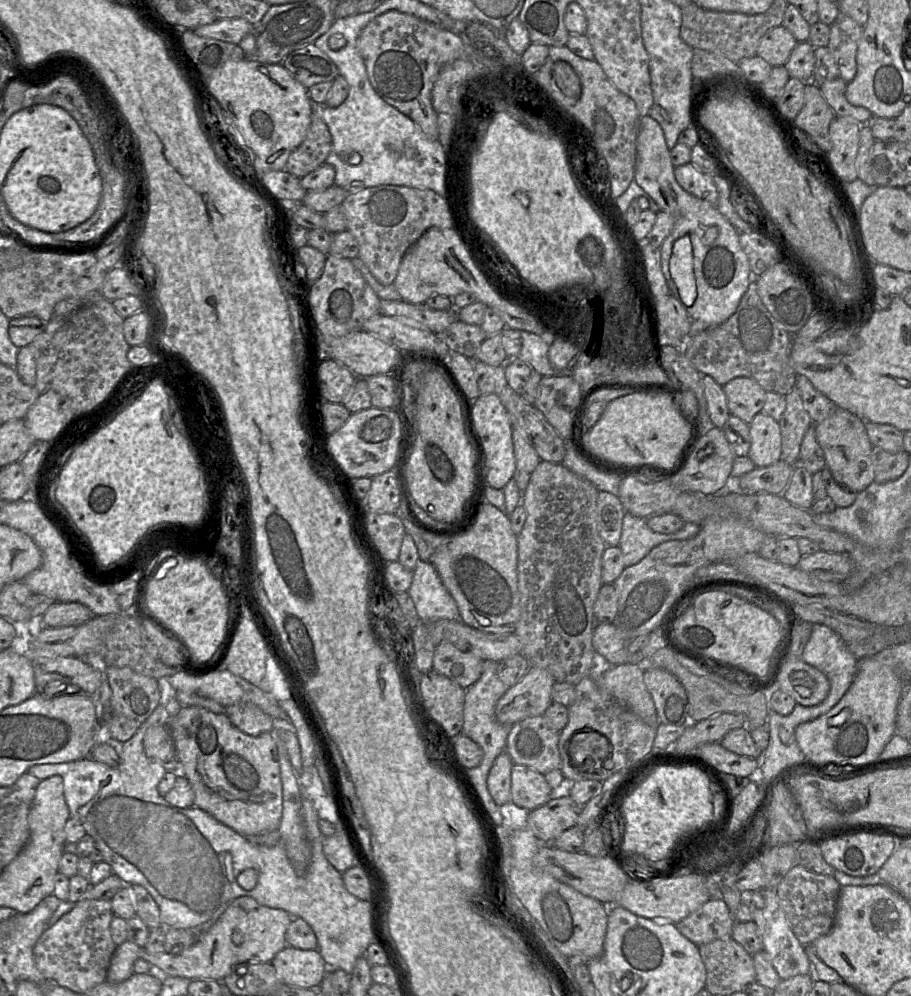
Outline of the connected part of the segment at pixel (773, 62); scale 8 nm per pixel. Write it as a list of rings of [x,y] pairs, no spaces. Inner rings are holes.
[[[784,26],[774,27],[760,39],[757,56],[772,67],[784,66],[796,44],[796,39]]]

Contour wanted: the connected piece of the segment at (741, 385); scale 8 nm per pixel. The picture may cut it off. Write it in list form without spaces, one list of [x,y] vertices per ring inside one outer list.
[[[737,377],[722,388],[730,415],[750,424],[754,416],[761,412],[766,392],[754,379]]]

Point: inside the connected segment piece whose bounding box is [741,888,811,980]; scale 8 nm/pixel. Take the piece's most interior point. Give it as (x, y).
(787, 954)

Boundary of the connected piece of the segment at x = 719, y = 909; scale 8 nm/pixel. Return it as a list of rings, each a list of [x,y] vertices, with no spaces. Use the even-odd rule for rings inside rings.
[[[712,897],[676,923],[678,930],[696,945],[731,938],[735,918],[721,897]]]

